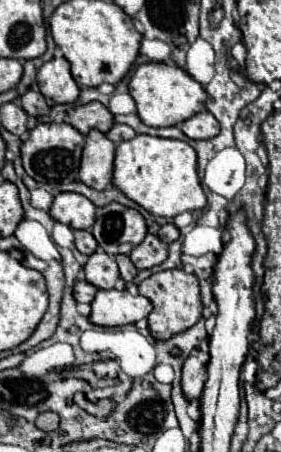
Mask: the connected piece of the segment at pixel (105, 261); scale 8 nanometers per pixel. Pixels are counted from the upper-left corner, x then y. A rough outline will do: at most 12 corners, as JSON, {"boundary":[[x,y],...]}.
{"boundary":[[96,251],[84,265],[86,281],[112,289],[120,277],[116,261]]}

